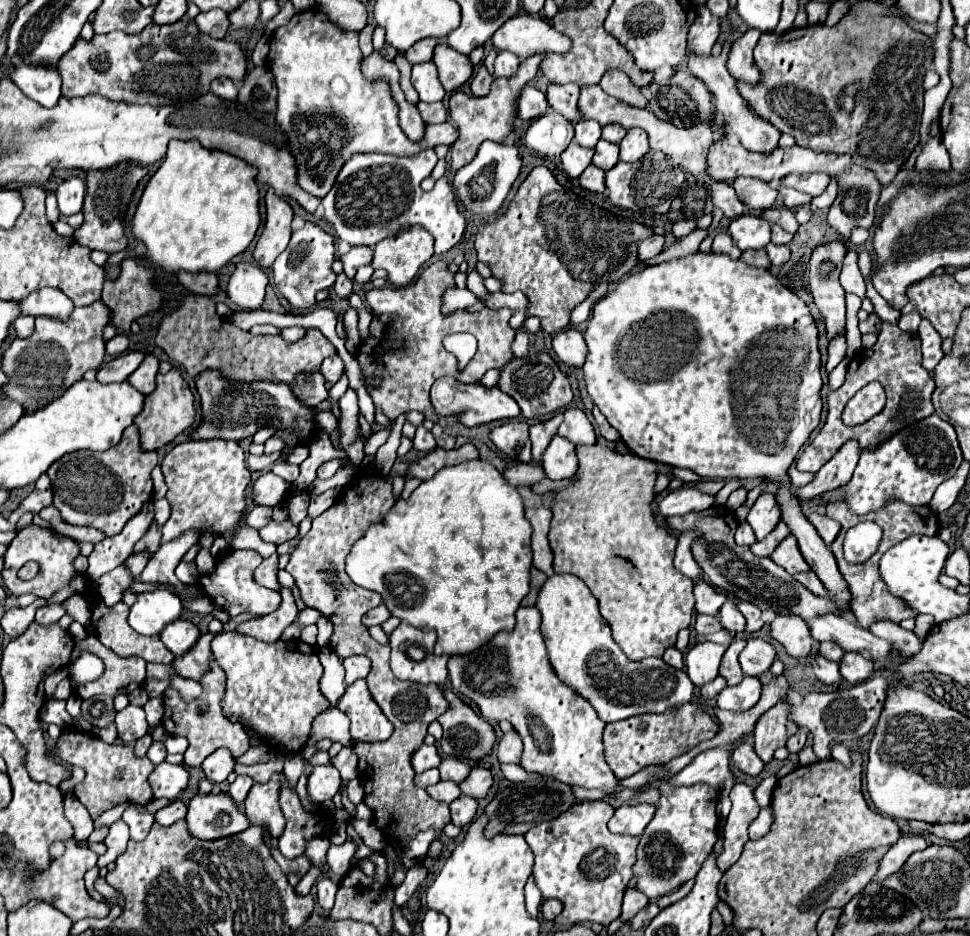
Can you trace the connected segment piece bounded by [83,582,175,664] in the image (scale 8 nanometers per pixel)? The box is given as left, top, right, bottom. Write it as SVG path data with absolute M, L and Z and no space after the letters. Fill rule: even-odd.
M87 582L85 590L83 590L83 596L89 594L89 598L91 598L91 626L93 626L95 634L97 634L97 638L101 640L101 644L105 644L107 648L111 648L119 656L133 656L135 654L135 656L145 658L147 662L157 662L157 664L169 664L175 658L173 652L169 652L169 648L165 648L165 644L163 644L163 640L159 636L149 636L149 638L147 636L141 636L141 634L137 634L127 624L129 606L123 600L117 602L115 606L105 606L103 600L95 596L95 592L97 592L95 584L93 582Z

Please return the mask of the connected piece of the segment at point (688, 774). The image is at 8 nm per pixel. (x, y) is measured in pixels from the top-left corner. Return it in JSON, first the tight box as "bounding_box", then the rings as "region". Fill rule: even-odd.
{"bounding_box":[447,606,743,802],"region":[[[521,606],[517,610],[517,626],[511,634],[499,632],[493,640],[469,656],[451,656],[447,668],[455,692],[473,700],[479,706],[483,718],[491,722],[509,720],[515,726],[525,746],[519,764],[529,772],[539,772],[559,782],[577,784],[583,788],[611,790],[609,798],[619,802],[629,802],[649,788],[659,790],[661,784],[709,784],[721,798],[725,798],[737,782],[737,776],[729,764],[729,750],[739,746],[743,740],[701,752],[677,776],[667,780],[657,780],[635,790],[619,788],[621,780],[613,776],[611,768],[605,764],[605,750],[601,740],[605,722],[599,720],[597,712],[593,712],[591,704],[583,696],[577,696],[573,688],[555,676],[547,658],[545,640],[541,636],[541,614],[537,606]]]}

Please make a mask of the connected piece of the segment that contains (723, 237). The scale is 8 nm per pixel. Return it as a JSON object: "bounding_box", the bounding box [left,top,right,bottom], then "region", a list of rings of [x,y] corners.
{"bounding_box":[713,232,741,260],"region":[[[719,232],[715,236],[715,240],[713,240],[713,252],[715,254],[727,254],[733,260],[739,260],[739,256],[741,256],[741,250],[733,244],[731,236],[725,234],[725,232]]]}

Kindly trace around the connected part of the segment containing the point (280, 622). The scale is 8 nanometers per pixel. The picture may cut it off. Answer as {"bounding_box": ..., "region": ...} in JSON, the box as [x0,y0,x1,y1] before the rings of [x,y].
{"bounding_box":[237,585,297,644],"region":[[[280,585],[280,589],[281,598],[283,598],[281,606],[273,614],[255,616],[255,618],[251,618],[247,622],[241,622],[237,626],[237,632],[239,634],[253,636],[253,638],[263,640],[267,644],[273,644],[273,642],[277,642],[281,638],[283,630],[297,616],[297,604],[295,604],[295,598],[293,598],[293,594],[288,588]]]}

